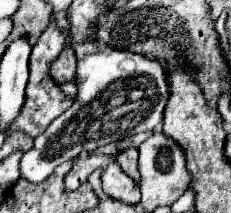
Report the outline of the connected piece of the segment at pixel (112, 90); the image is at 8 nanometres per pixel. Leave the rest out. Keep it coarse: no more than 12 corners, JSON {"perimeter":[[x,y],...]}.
{"perimeter":[[71,43],[77,97],[21,157],[29,183],[161,125],[165,69]]}

